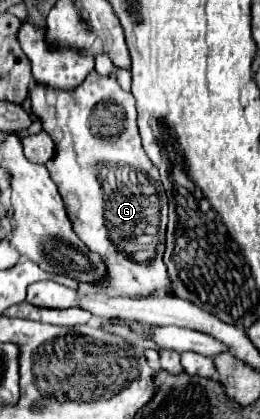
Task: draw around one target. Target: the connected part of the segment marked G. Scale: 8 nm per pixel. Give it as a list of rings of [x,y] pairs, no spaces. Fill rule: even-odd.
[[[95,71],[79,89],[71,93],[59,93],[39,83],[31,87],[31,109],[43,121],[43,129],[55,141],[55,155],[47,161],[51,179],[59,187],[65,201],[67,215],[73,223],[73,231],[93,253],[99,253],[107,269],[99,283],[79,283],[79,293],[103,293],[109,297],[149,297],[157,291],[173,295],[171,279],[163,263],[165,253],[165,229],[167,229],[167,197],[159,179],[159,171],[147,159],[141,137],[137,131],[137,111],[131,93],[123,91],[115,77],[99,77]]]

